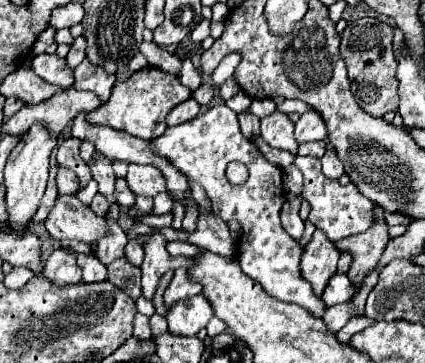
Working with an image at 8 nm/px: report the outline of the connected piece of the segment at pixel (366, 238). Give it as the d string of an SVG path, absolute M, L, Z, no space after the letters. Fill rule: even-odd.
M375 206L375 222L367 232L361 232L359 236L349 236L347 240L339 240L337 248L341 252L347 252L353 256L353 264L347 272L349 280L355 284L355 292L361 290L361 284L369 272L373 272L379 264L379 258L387 246L389 240L389 226L383 218L383 208Z

